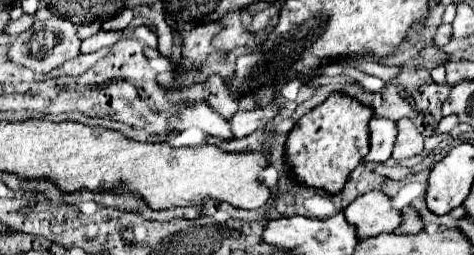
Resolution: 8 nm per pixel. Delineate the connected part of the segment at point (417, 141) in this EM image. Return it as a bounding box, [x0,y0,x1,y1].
[393,119,423,161]

